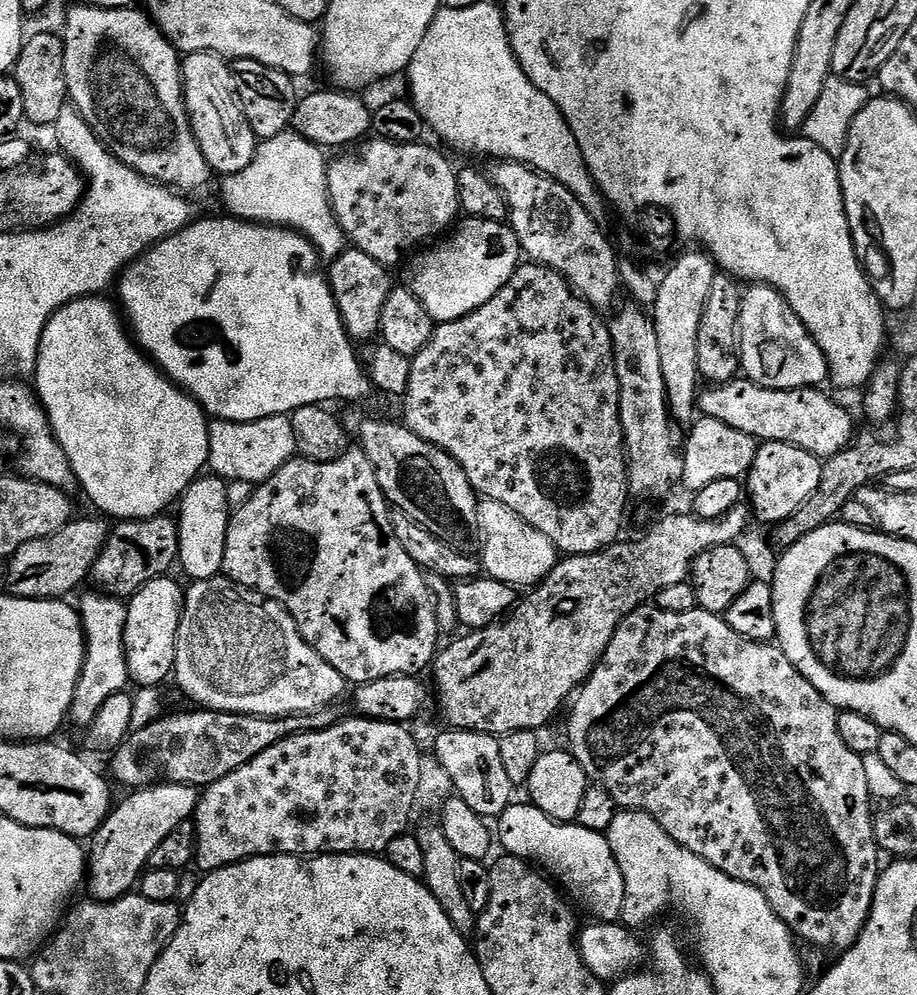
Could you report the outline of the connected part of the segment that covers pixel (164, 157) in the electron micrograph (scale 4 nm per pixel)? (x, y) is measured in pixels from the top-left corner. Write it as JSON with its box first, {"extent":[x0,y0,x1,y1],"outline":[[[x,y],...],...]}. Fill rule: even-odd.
{"extent":[64,6,214,193],"outline":[[[77,6],[64,20],[66,50],[66,82],[68,99],[80,111],[94,134],[126,166],[147,180],[165,185],[181,193],[200,192],[214,176],[194,138],[188,107],[184,101],[182,56],[161,34],[151,15],[143,16],[135,7],[122,10],[102,10]]]}

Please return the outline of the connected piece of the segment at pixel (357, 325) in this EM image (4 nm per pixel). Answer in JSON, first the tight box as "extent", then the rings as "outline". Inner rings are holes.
{"extent":[326,247,394,341],"outline":[[[349,247],[336,260],[331,261],[326,275],[332,286],[332,293],[340,316],[344,320],[344,328],[353,341],[376,340],[380,334],[382,322],[382,306],[386,306],[386,298],[390,298],[394,281],[387,267],[379,264],[370,254],[358,247]]]}

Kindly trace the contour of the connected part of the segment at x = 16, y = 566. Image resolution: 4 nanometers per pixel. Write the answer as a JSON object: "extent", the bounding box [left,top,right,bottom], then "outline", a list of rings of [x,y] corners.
{"extent":[7,519,110,600],"outline":[[[73,519],[58,534],[26,542],[8,560],[7,591],[18,598],[27,600],[59,600],[68,598],[84,580],[91,575],[98,554],[104,549],[110,535],[107,519],[80,520]]]}

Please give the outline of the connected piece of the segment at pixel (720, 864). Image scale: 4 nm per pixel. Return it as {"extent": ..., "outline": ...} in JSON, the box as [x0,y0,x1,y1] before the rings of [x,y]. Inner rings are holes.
{"extent":[567,606,882,954],"outline":[[[655,606],[635,608],[620,624],[620,627],[616,629],[610,646],[604,652],[604,659],[599,661],[596,667],[592,669],[591,676],[584,681],[571,708],[572,717],[568,720],[569,745],[567,744],[567,747],[570,749],[572,757],[582,766],[582,770],[587,776],[590,778],[595,777],[598,783],[608,791],[610,798],[614,798],[617,809],[650,814],[650,818],[654,818],[662,826],[662,830],[666,830],[666,834],[670,834],[670,838],[674,838],[674,842],[678,842],[686,850],[690,850],[694,854],[698,854],[698,858],[710,862],[710,866],[722,870],[722,874],[726,874],[735,880],[746,882],[750,886],[758,886],[758,890],[762,890],[762,894],[766,894],[766,898],[770,902],[774,914],[778,914],[778,918],[782,918],[782,922],[786,922],[789,930],[799,937],[803,943],[805,940],[808,944],[817,944],[822,951],[836,952],[835,954],[847,952],[856,943],[856,939],[858,939],[861,930],[864,928],[864,923],[868,921],[868,916],[872,913],[874,890],[882,871],[882,863],[880,864],[882,853],[876,847],[876,835],[872,829],[874,823],[874,804],[872,795],[868,793],[868,787],[866,786],[866,770],[862,770],[864,757],[854,754],[854,750],[850,750],[850,746],[846,746],[846,742],[842,742],[842,734],[838,734],[838,709],[826,697],[818,694],[818,690],[814,690],[814,686],[810,686],[810,682],[797,670],[794,662],[790,662],[790,658],[786,658],[786,654],[775,643],[742,638],[728,625],[728,621],[723,615],[708,612],[705,608],[699,606],[686,614],[670,614],[666,610]]]}

